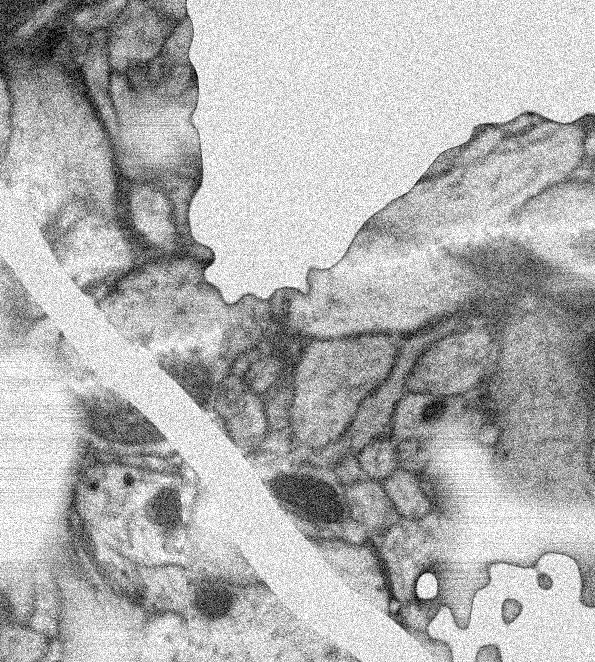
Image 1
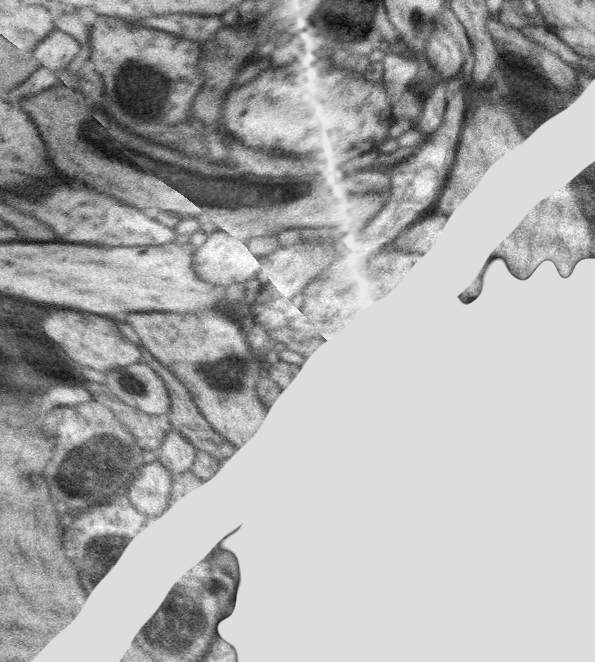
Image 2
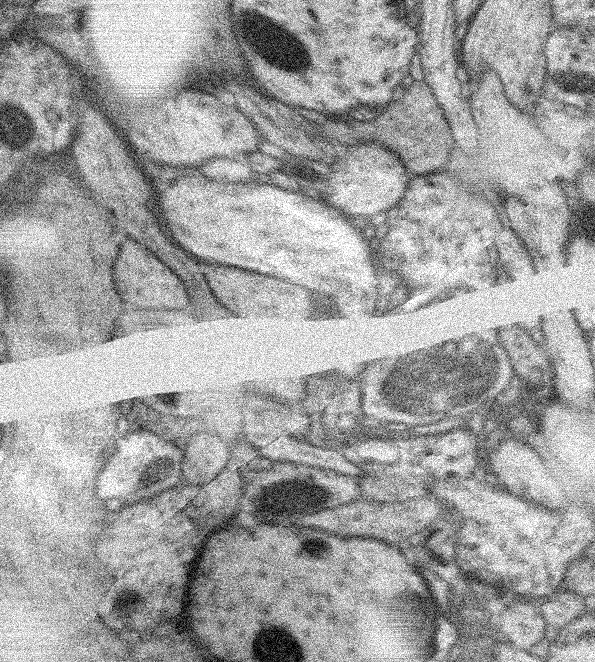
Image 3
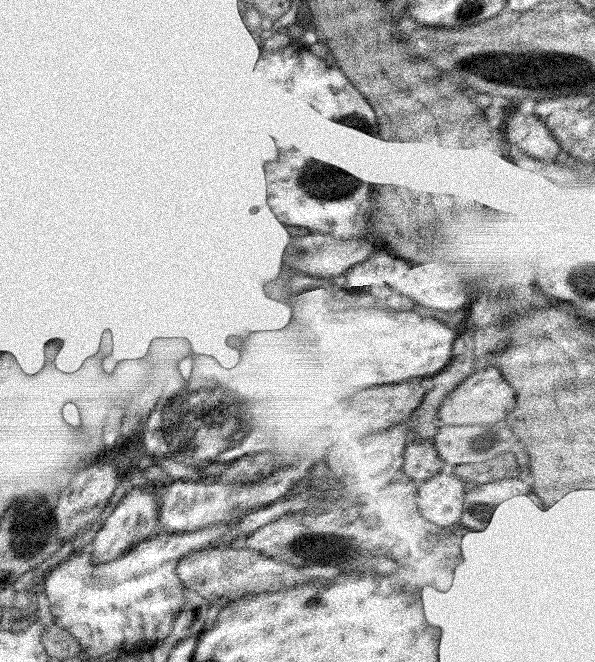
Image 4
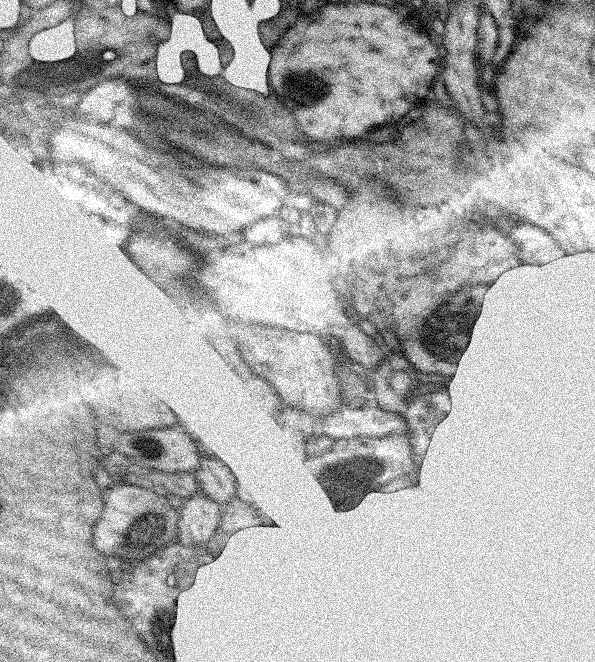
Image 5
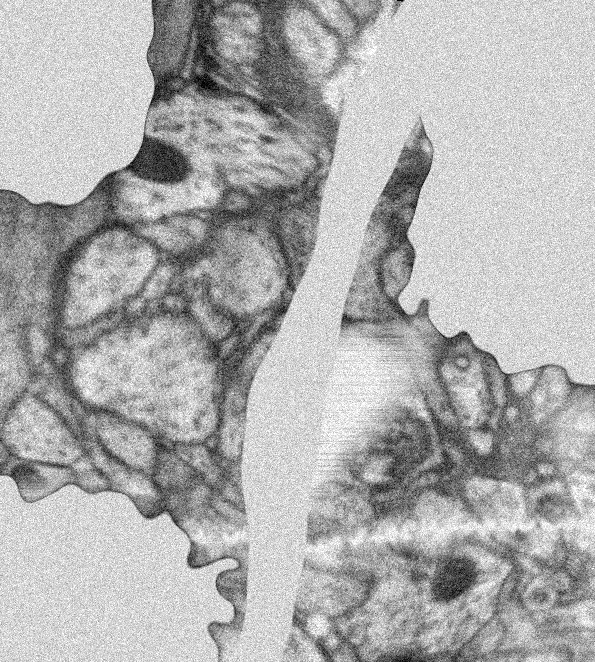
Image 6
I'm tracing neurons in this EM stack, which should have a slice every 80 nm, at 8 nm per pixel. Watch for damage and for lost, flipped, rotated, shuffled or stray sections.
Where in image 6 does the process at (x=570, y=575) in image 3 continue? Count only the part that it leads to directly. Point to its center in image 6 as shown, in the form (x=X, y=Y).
(x=489, y=638)

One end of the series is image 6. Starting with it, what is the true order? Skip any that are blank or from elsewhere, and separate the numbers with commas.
6, 4, 3, 5, 1, 2

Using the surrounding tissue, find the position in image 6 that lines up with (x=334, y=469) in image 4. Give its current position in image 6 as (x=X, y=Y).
(x=192, y=490)

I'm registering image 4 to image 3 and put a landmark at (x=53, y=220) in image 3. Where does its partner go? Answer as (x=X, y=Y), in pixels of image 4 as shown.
(x=567, y=362)

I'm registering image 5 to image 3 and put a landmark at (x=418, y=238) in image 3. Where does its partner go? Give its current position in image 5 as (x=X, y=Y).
(x=396, y=277)

